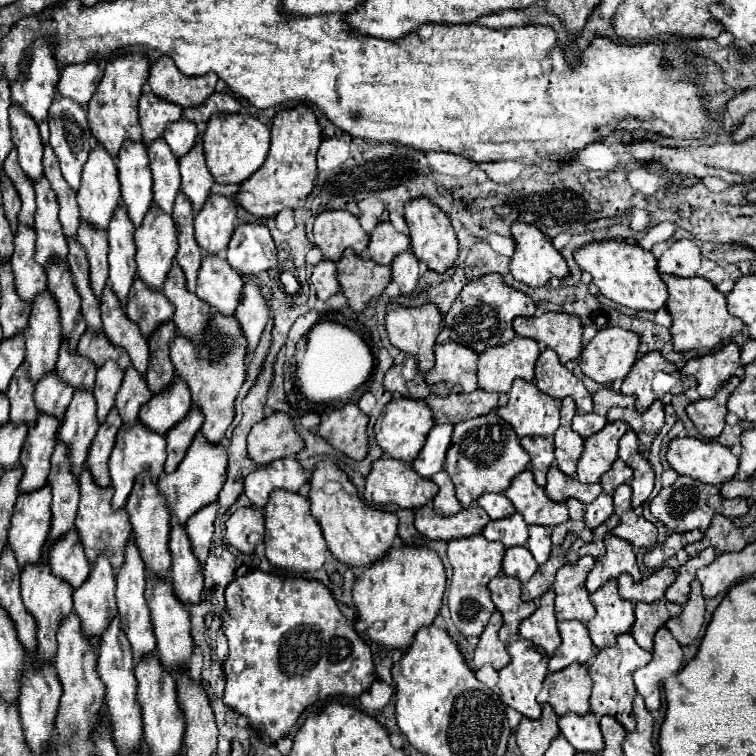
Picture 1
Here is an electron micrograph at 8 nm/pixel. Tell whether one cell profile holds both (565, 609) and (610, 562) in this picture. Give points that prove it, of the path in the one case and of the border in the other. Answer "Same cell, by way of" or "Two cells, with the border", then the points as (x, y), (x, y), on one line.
Two cells, with the border (589, 593), (586, 590), (585, 581), (588, 577), (588, 574), (594, 569), (596, 559)

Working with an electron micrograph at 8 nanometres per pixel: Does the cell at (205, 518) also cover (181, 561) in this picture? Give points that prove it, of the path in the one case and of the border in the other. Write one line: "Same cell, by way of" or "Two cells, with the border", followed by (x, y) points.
Two cells, with the border (185, 525), (186, 532), (189, 536), (191, 547), (193, 548), (194, 554), (203, 565)

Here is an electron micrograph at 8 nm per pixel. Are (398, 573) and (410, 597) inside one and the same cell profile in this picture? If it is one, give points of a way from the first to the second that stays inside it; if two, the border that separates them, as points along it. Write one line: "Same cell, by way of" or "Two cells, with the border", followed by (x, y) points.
Same cell, by way of (408, 582)

